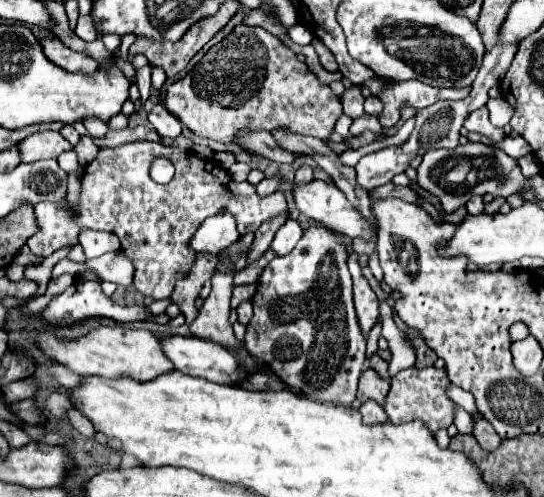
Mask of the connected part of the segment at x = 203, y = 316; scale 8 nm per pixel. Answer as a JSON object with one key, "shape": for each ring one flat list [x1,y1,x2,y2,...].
{"shape":[[220,251,216,273,212,275,212,291,206,297,202,309,198,311,198,317,190,325,192,335,220,345,230,345,234,349,240,347,240,341,234,337,234,331,228,323,232,287,234,287,234,263,230,261,228,251]]}

